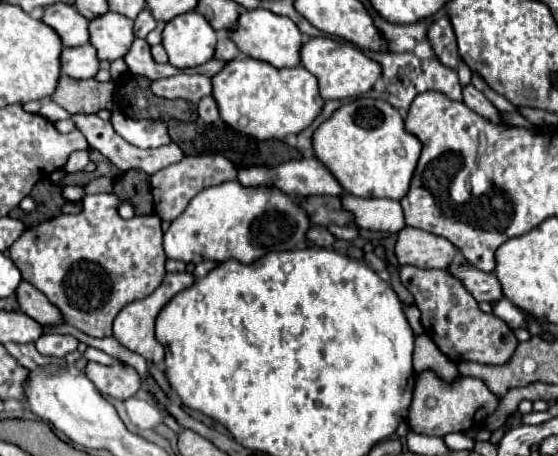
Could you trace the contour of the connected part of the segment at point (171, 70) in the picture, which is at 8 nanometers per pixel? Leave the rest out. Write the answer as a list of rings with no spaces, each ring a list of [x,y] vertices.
[[[136,39],[128,51],[128,55],[124,57],[124,61],[128,63],[128,69],[134,73],[134,75],[142,75],[142,77],[148,77],[148,79],[164,79],[164,77],[170,77],[170,75],[176,75],[180,73],[180,69],[172,67],[170,63],[156,63],[152,59],[152,53],[150,53],[150,45],[146,43],[146,39]]]

